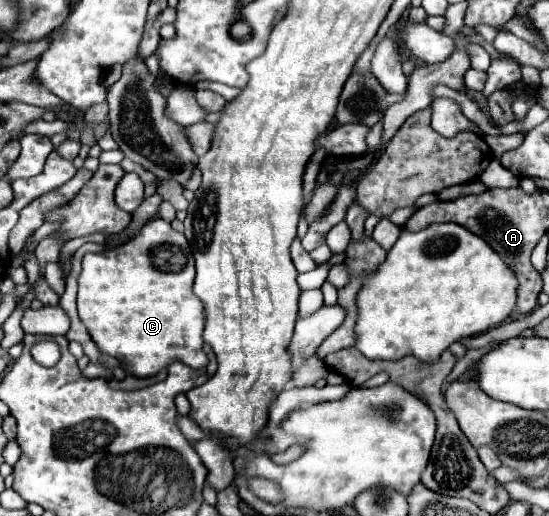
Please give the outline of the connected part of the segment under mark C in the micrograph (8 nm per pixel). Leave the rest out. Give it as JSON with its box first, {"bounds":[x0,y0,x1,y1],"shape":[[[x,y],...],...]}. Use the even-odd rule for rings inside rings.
{"bounds":[78,218,208,378],"shape":[[[154,218],[144,224],[144,228],[132,240],[102,254],[84,254],[82,272],[78,276],[78,314],[100,352],[126,364],[130,374],[138,378],[158,374],[172,360],[180,360],[190,368],[202,368],[208,362],[206,354],[202,352],[204,306],[192,292],[192,284],[194,256],[188,240],[184,234],[174,232],[168,222]]]}

